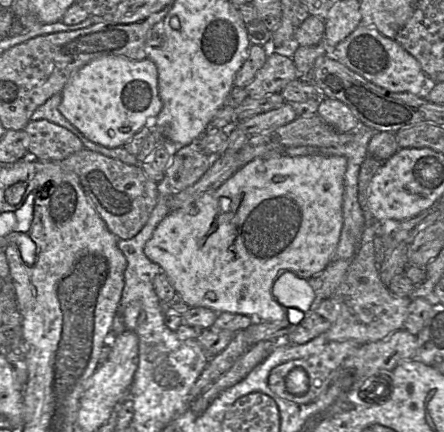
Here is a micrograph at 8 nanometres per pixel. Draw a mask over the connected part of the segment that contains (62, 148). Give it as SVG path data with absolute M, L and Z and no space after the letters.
M46 119L30 120L24 131L29 139L28 154L38 160L61 161L84 148L78 136Z

